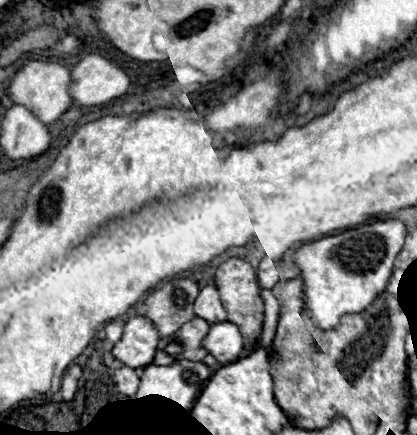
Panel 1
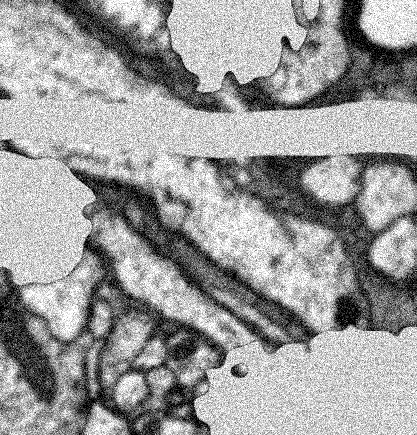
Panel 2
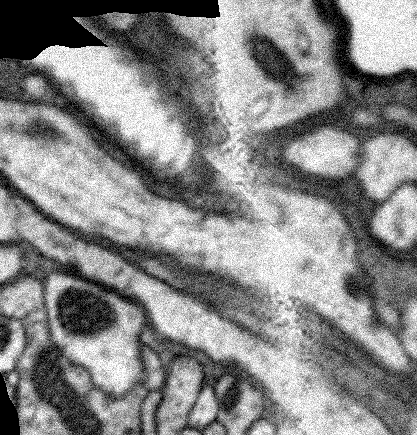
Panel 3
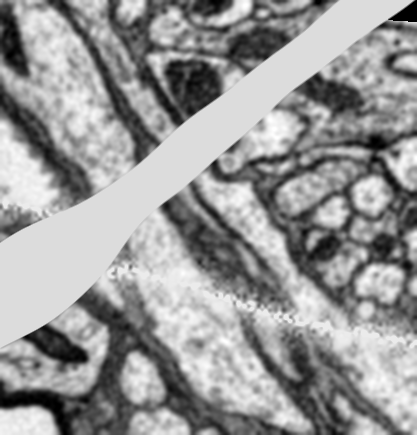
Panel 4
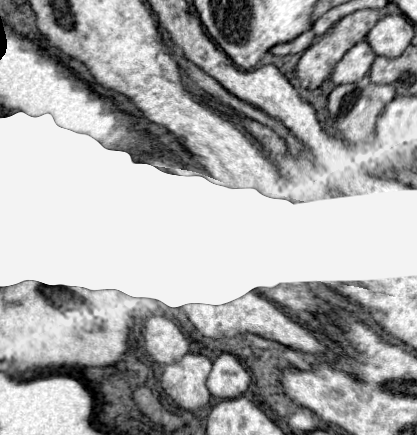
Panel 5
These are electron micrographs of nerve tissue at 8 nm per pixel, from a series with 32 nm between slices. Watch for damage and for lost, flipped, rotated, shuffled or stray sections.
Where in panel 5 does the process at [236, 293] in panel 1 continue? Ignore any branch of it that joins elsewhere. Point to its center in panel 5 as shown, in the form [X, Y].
[315, 65]

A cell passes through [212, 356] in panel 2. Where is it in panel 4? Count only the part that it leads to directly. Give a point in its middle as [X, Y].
[334, 258]

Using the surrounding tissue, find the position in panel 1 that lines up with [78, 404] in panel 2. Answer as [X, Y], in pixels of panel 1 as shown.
[280, 352]

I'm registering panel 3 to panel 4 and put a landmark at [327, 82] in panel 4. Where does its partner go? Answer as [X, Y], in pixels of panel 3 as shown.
[63, 416]

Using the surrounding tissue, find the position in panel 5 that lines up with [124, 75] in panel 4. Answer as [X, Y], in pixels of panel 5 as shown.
[174, 14]

